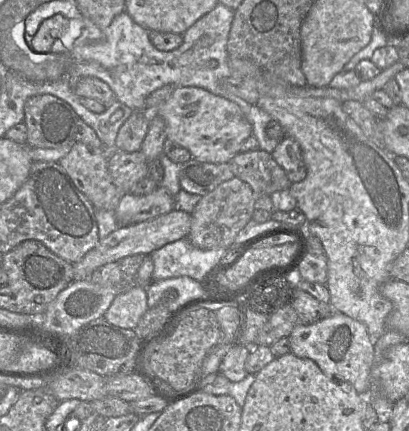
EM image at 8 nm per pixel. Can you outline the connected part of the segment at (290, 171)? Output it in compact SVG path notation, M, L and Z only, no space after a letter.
M285 137L271 153L273 159L285 171L291 183L303 181L307 176L302 151L292 137Z

